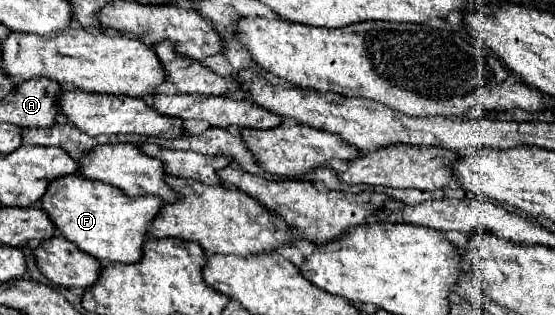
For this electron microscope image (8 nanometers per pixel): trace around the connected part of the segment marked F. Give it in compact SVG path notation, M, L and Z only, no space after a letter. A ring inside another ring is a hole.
M71 174L55 178L39 204L49 214L55 228L81 252L97 258L99 262L131 264L141 258L147 226L159 212L163 200L155 196L125 196L115 186Z

